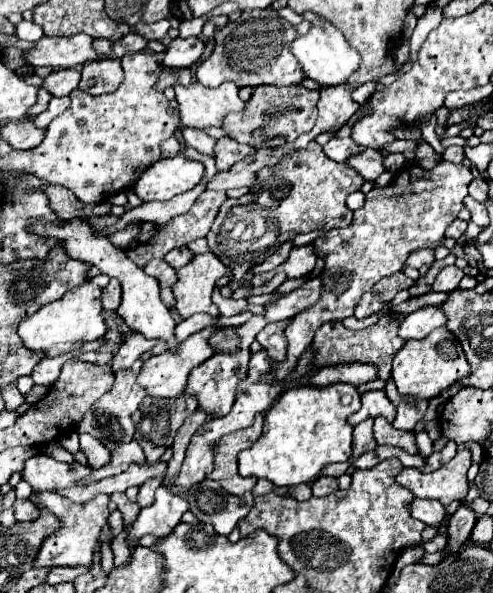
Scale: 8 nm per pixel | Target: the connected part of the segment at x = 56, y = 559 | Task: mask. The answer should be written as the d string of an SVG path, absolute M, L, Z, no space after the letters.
M39 494L37 500L43 502L47 506L47 510L59 518L61 528L43 540L33 566L35 568L89 566L93 560L93 550L98 544L101 531L108 524L110 497L100 494L95 500L91 500L91 504L83 504L83 508L79 508L79 504L71 504L69 500L63 500L63 496L59 496L59 494Z

